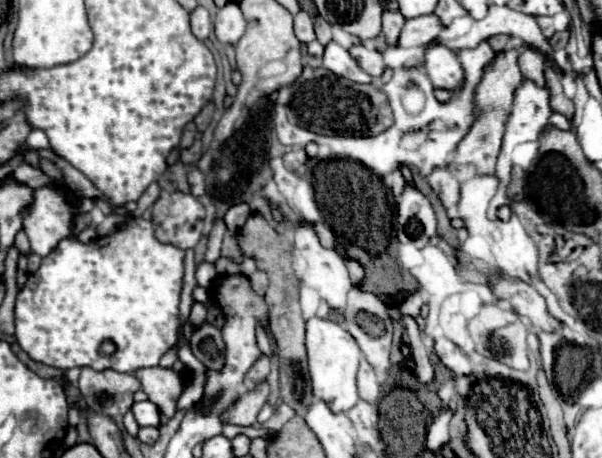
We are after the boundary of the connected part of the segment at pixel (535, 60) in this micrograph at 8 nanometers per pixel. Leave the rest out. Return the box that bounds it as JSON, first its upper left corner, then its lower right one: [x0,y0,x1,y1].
[519,51,545,87]

